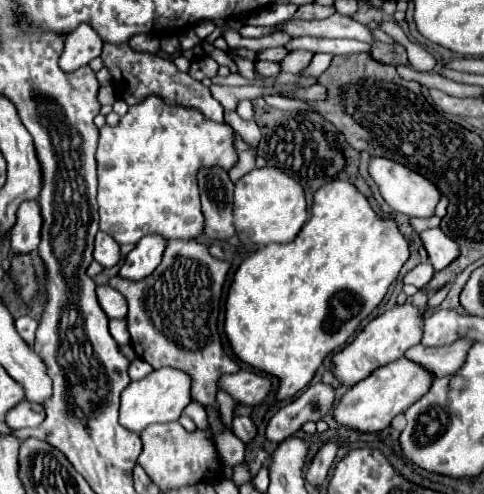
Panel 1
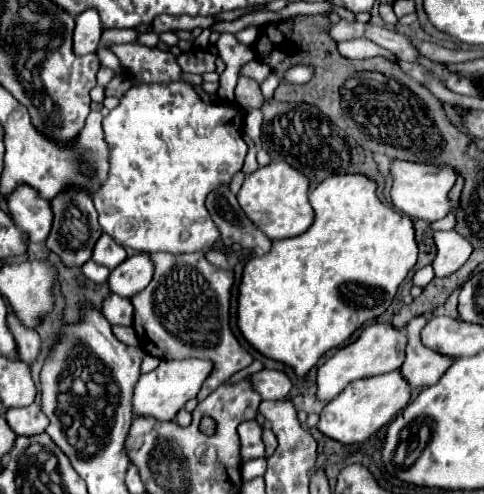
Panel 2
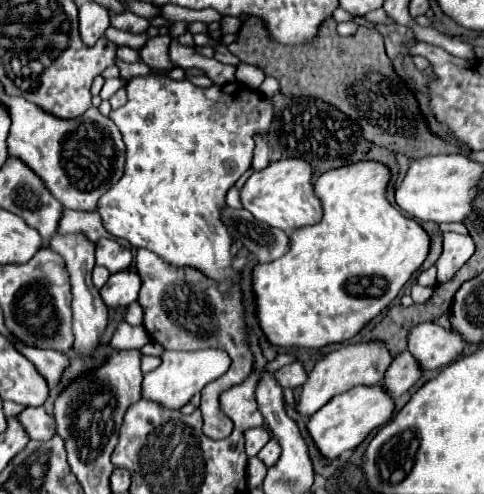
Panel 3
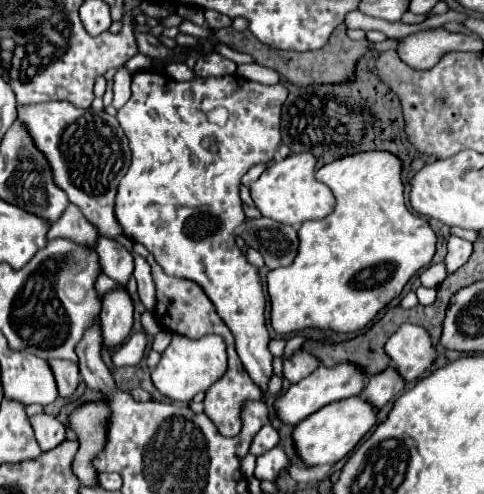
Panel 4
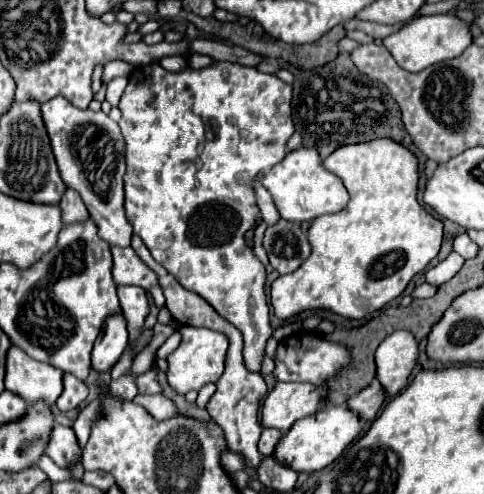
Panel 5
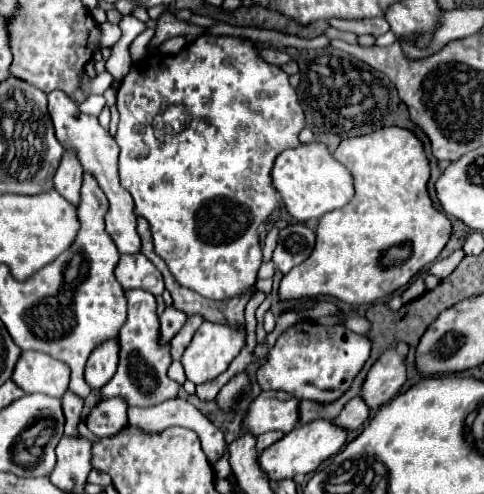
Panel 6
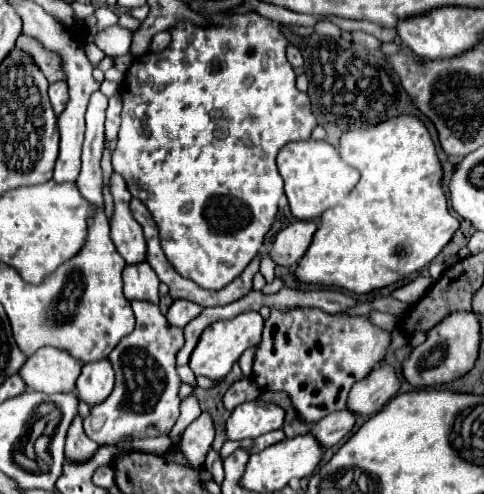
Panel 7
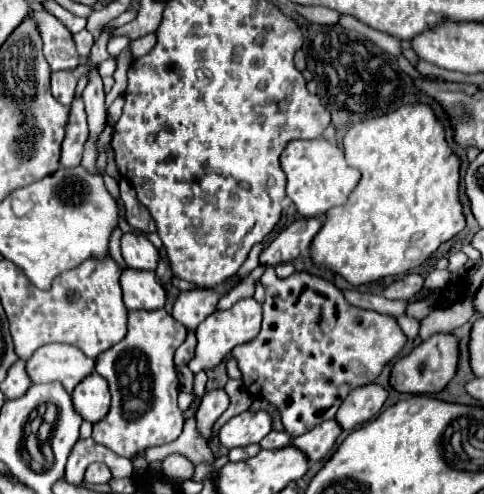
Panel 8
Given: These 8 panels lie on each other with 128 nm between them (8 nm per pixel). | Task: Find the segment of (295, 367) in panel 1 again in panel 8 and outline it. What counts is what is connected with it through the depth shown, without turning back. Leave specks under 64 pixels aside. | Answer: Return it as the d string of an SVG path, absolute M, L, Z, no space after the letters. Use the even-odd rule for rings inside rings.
M400 106L396 112L386 116L358 122L346 132L342 144L348 164L358 168L362 178L344 206L326 212L326 222L316 234L316 240L312 240L310 248L314 266L340 274L352 286L362 286L420 266L442 242L448 242L464 228L466 222L458 200L460 160L446 144L444 128L432 114L430 106Z

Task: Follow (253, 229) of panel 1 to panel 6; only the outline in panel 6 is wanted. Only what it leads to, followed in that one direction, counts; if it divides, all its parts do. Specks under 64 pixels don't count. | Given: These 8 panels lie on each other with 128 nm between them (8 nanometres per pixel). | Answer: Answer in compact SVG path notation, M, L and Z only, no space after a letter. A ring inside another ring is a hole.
M320 142L300 144L298 148L284 150L272 168L272 184L282 194L286 210L298 222L306 222L310 218L320 218L326 212L342 208L354 196L354 180L352 174L332 158L328 148Z

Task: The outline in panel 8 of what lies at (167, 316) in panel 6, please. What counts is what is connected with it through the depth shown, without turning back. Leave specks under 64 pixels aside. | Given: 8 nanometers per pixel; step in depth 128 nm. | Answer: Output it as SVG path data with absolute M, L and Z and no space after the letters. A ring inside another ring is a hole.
M232 278L226 284L214 286L210 290L200 288L200 290L188 290L188 292L180 292L174 308L172 308L172 318L183 324L188 331L196 330L197 326L216 310L216 304L220 300L220 292L224 288L228 288L228 284L232 286Z

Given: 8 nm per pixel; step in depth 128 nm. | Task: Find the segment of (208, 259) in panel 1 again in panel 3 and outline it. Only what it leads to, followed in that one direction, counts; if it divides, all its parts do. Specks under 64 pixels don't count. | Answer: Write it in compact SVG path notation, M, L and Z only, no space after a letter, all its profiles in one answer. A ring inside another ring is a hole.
M144 248L136 254L136 268L142 278L142 288L138 304L144 310L144 328L152 342L160 344L164 350L200 350L200 348L220 348L228 352L232 364L228 372L202 388L200 411L203 419L203 433L208 438L226 438L232 432L232 420L222 414L218 396L234 384L240 384L254 366L254 352L248 346L246 328L242 322L242 304L236 284L228 292L220 292L214 280L208 280L196 268L172 268L164 264L160 256Z

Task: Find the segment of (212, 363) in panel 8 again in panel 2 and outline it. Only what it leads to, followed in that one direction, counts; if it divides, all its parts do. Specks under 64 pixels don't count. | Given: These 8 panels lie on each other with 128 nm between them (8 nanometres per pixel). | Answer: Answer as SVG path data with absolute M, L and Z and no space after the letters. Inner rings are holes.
M188 358L188 360L162 360L160 366L148 374L142 374L136 382L132 396L132 412L136 416L152 416L156 420L174 420L180 408L192 398L196 398L202 382L208 378L212 364L208 360Z

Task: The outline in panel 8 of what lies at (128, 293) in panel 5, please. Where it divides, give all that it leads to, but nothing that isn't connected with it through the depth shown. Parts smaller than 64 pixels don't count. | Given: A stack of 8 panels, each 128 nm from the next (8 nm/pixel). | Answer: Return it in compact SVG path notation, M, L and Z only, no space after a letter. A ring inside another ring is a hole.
M152 310L152 312L128 312L128 336L114 344L110 350L106 350L98 360L96 360L96 372L104 376L110 384L112 392L112 404L108 410L108 416L104 420L94 424L92 438L98 444L104 444L112 452L126 456L134 462L134 476L138 472L146 470L146 460L144 460L144 450L150 446L160 446L166 442L172 442L180 436L182 432L182 412L178 408L176 396L178 396L178 374L174 368L174 352L176 348L186 340L186 328L176 322L166 310Z

